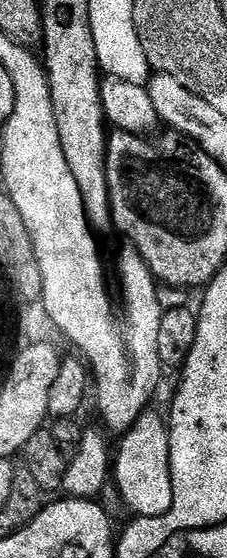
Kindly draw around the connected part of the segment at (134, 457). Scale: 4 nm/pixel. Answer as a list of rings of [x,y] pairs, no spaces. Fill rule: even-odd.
[[[147,408],[138,421],[119,439],[112,462],[112,480],[125,504],[137,517],[159,515],[175,505],[172,465],[169,464],[167,419],[154,408]]]

